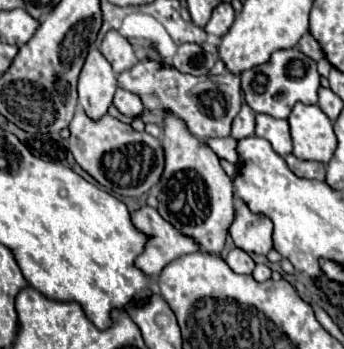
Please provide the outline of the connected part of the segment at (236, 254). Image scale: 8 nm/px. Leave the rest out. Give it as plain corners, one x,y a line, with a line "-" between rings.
232,249
226,257
226,263
234,273
252,273
254,271
252,257
242,249

